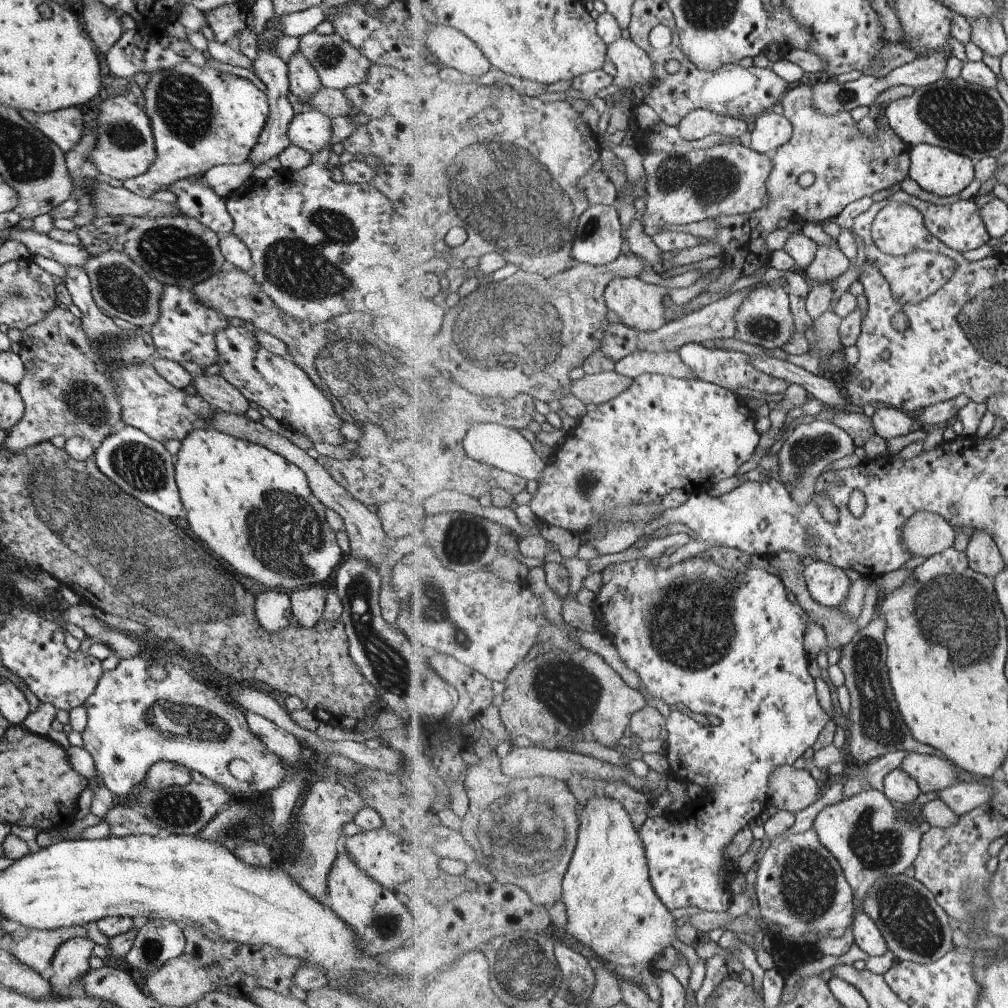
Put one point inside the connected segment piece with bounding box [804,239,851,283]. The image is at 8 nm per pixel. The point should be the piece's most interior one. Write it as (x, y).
(830, 263)

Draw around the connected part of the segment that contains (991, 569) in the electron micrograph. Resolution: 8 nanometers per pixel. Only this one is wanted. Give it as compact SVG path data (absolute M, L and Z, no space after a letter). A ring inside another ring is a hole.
M977 530L970 538L969 546L965 551L971 568L978 573L995 578L1005 570L1001 549L988 532Z

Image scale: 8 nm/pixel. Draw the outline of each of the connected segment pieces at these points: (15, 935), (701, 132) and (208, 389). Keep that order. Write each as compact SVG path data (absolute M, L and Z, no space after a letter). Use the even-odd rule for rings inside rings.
M19 925L10 936L12 944L8 951L44 979L49 979L52 974L50 962L60 944L69 937L87 937L82 926L37 930L23 925Z
M707 109L694 110L682 120L678 129L680 135L687 140L699 140L709 134L722 134L738 138L749 130L745 120L720 115Z
M220 374L194 376L191 381L196 394L212 409L243 415L249 408L248 400Z

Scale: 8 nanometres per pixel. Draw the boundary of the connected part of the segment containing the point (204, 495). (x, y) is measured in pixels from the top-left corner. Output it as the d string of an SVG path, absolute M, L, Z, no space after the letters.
M209 427L208 429L190 430L181 440L177 450L177 459L174 462L174 481L178 488L181 504L184 508L185 518L189 528L197 534L199 540L203 540L219 558L227 560L239 574L247 578L252 578L258 586L265 586L267 589L283 588L283 590L299 589L311 585L320 585L323 580L337 568L341 562L342 552L336 541L336 534L327 524L324 512L327 510L317 497L309 490L306 476L295 466L295 464L286 461L283 457L258 444L225 434Z

